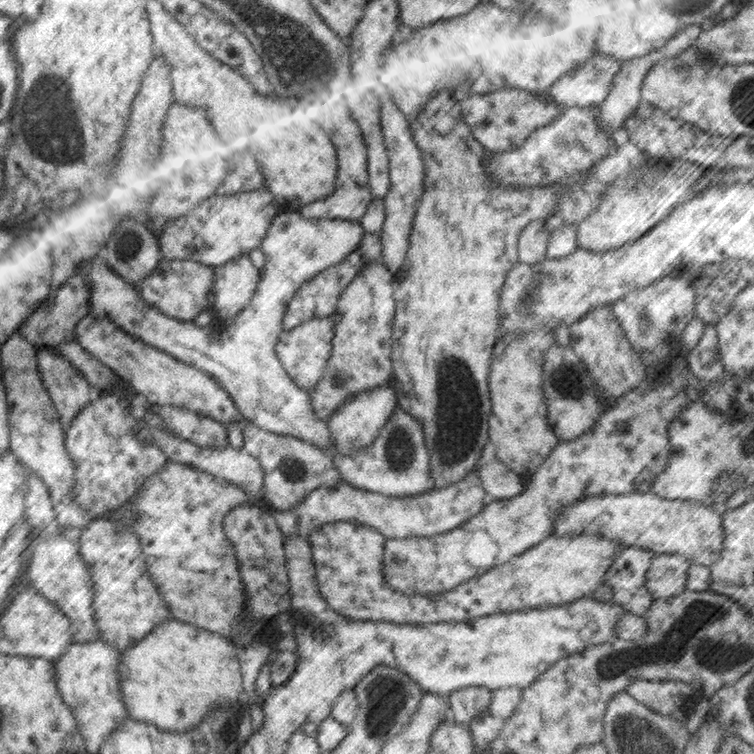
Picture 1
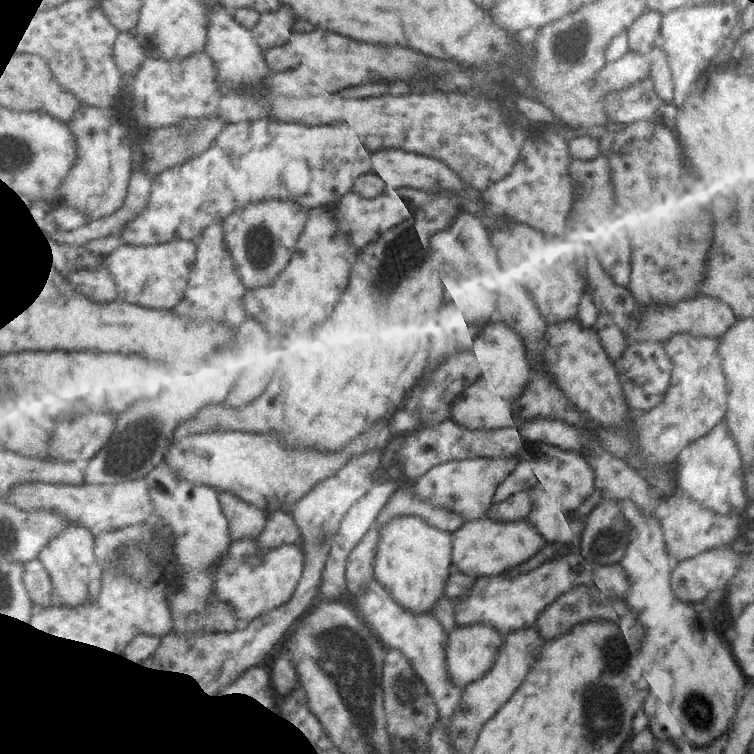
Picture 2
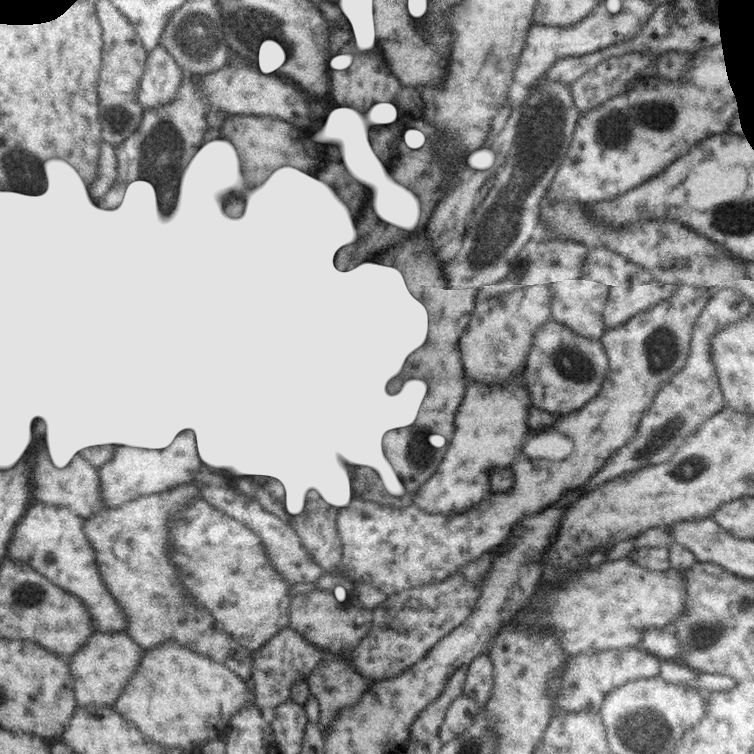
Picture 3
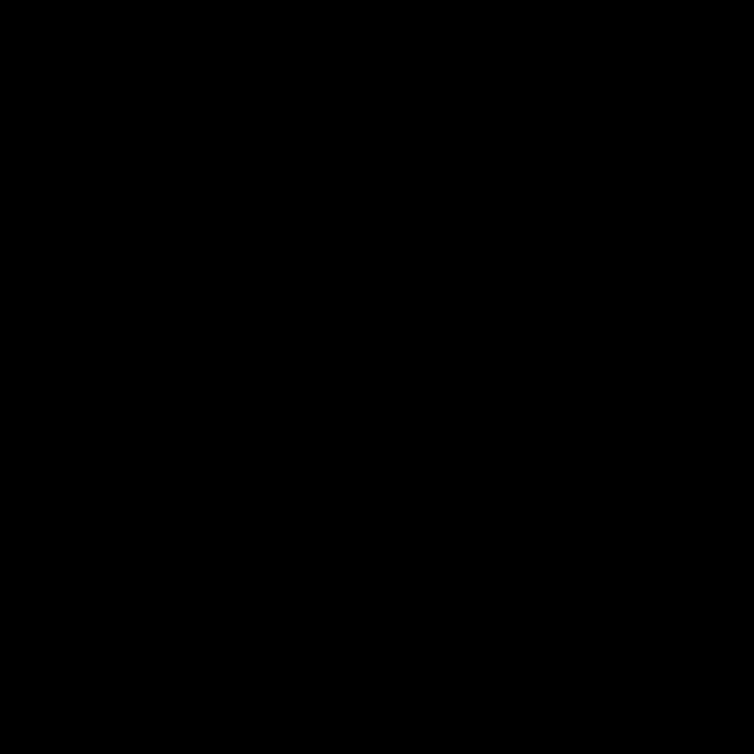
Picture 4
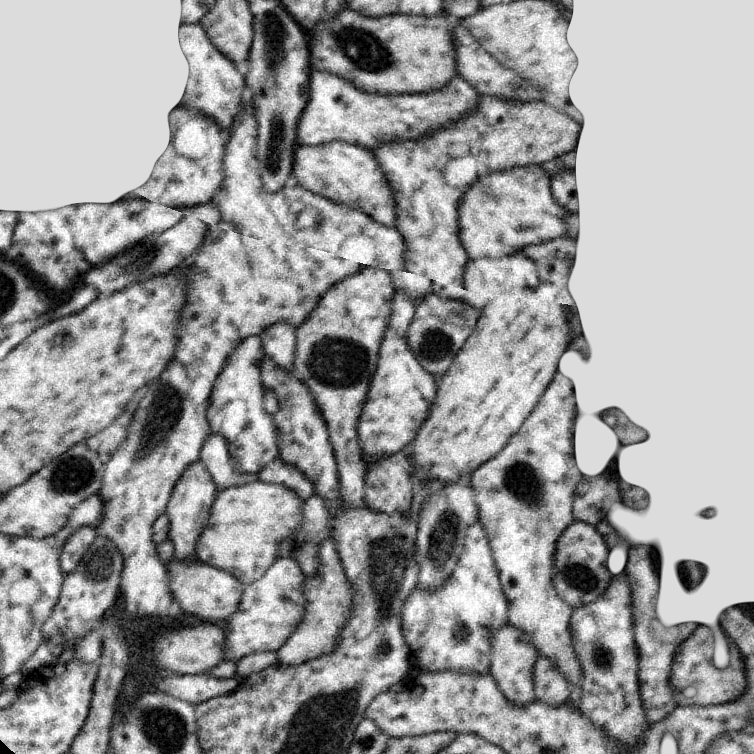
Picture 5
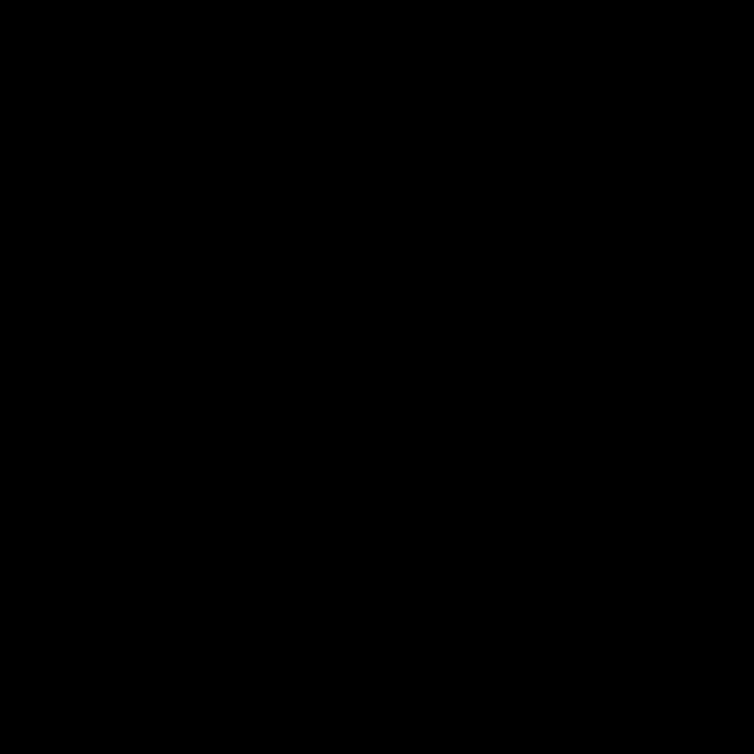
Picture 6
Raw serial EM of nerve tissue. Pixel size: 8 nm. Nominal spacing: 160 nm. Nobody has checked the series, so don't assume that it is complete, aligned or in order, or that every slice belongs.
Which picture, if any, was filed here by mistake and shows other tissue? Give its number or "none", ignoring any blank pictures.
none

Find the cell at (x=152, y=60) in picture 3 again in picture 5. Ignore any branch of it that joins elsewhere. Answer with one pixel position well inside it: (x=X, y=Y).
(x=79, y=541)

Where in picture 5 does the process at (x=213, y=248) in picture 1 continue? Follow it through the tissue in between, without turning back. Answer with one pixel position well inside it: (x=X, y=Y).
(x=195, y=490)

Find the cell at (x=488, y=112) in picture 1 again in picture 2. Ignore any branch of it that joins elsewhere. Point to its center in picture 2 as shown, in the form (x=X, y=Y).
(x=246, y=521)

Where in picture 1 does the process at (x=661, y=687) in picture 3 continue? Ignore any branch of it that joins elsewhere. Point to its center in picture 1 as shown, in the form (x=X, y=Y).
(x=645, y=747)

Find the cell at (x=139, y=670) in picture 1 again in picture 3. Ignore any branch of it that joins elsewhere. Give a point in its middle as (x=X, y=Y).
(x=177, y=699)

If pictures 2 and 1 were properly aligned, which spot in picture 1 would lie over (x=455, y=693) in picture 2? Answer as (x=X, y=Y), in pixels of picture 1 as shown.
(x=189, y=80)

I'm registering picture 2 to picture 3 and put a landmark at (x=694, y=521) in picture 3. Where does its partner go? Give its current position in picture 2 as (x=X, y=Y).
(x=215, y=44)

